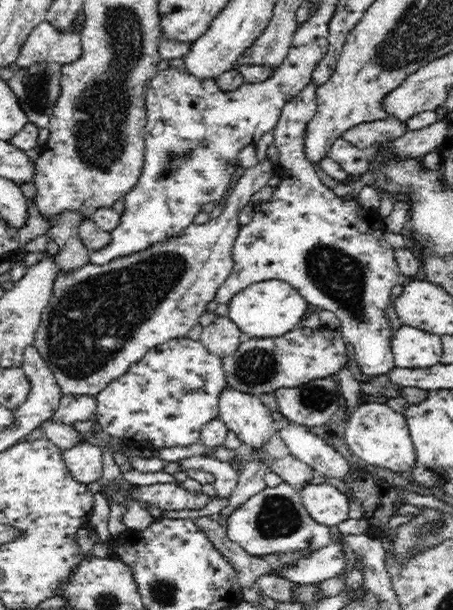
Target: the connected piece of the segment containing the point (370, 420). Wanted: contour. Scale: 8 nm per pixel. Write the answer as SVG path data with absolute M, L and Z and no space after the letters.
M383 400L360 402L348 416L345 429L346 445L359 457L360 464L386 468L394 473L411 473L416 467L415 446L407 418Z

